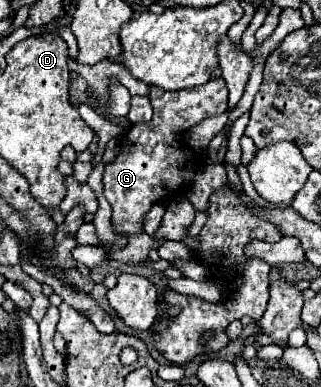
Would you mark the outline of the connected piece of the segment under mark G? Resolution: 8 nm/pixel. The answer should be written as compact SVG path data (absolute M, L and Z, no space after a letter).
M222 76L210 78L206 84L178 92L166 92L150 86L150 102L154 118L150 122L132 124L118 138L118 156L106 164L104 170L104 196L112 206L112 228L124 236L140 236L144 216L148 210L170 196L172 190L186 190L194 182L196 170L202 164L198 154L180 140L180 134L192 130L196 124L210 116L228 110L228 88Z

